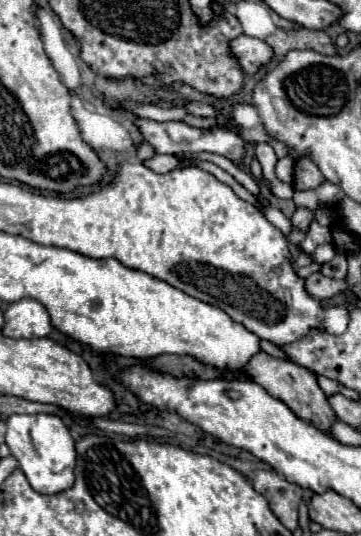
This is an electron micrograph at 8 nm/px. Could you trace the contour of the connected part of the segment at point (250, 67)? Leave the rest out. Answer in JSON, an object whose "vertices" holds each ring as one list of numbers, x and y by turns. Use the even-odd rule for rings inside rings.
{"vertices":[[245,34,231,42,231,52,239,58,241,68,247,74,257,74,273,58,273,48,267,42,245,36]]}

